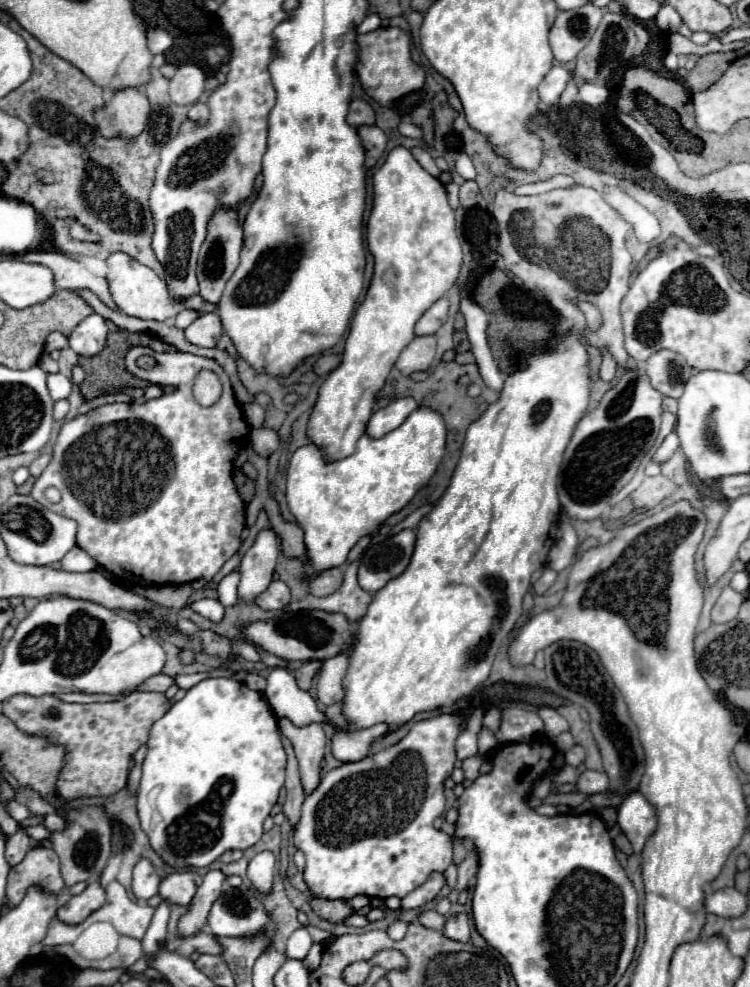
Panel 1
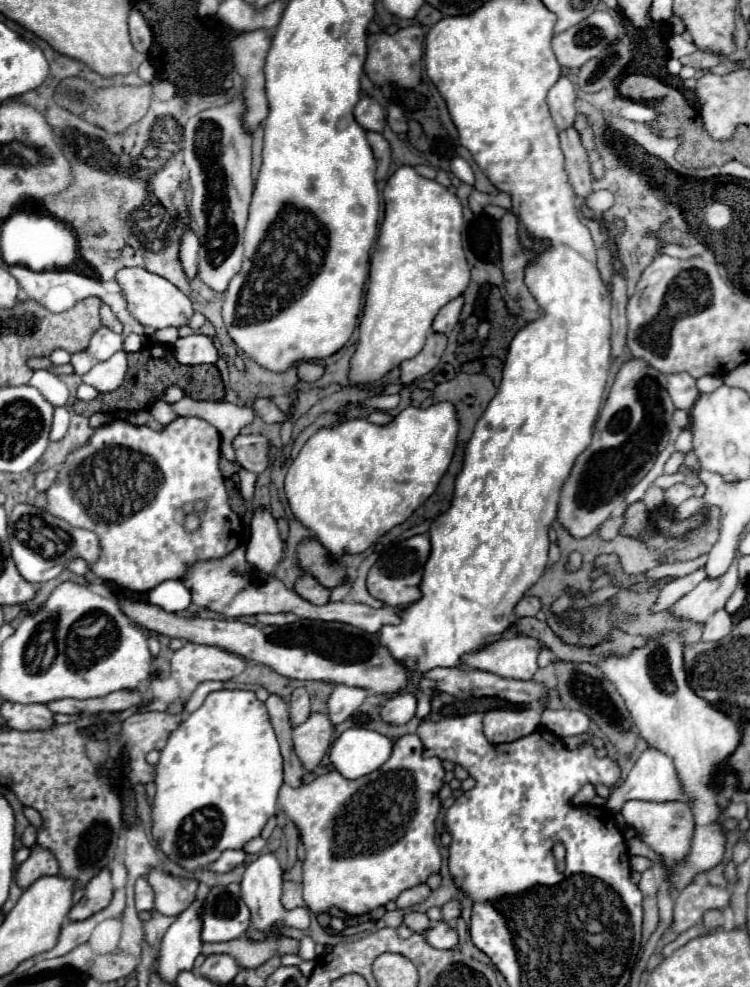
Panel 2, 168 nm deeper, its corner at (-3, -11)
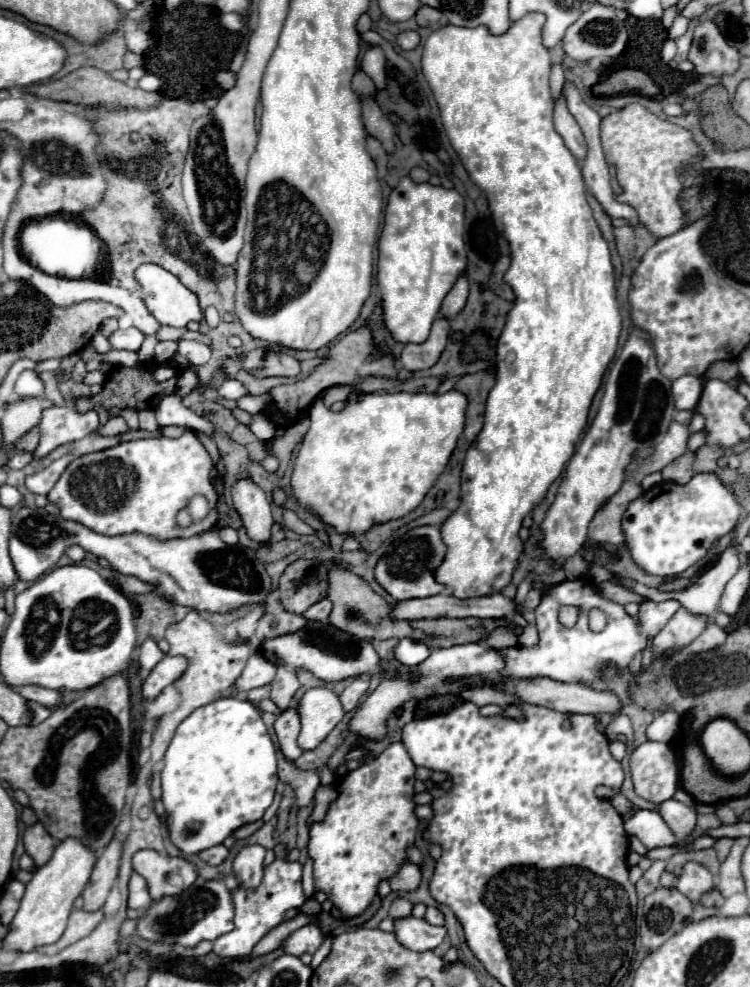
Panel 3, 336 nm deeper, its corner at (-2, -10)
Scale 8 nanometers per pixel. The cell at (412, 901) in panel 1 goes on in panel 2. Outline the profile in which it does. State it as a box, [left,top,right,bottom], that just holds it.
[397,884,431,908]

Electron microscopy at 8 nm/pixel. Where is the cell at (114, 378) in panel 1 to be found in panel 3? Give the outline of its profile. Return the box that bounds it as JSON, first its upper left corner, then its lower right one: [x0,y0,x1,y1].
[76,361,178,413]

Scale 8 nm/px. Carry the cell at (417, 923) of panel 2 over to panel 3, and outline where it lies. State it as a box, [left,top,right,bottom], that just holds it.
[390,899,412,919]

